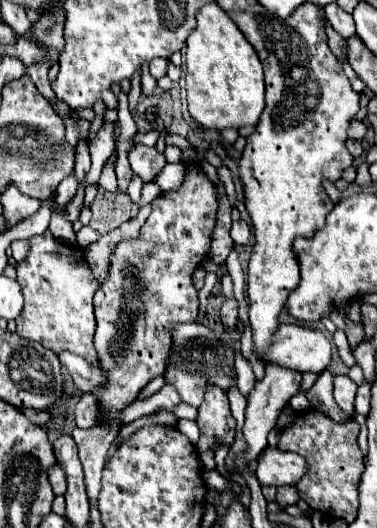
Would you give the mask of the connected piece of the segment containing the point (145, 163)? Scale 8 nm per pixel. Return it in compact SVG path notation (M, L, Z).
M136 144L130 150L128 160L130 160L134 174L140 176L142 182L152 182L156 178L156 174L166 166L164 152L158 152L156 148L144 146L144 144Z

